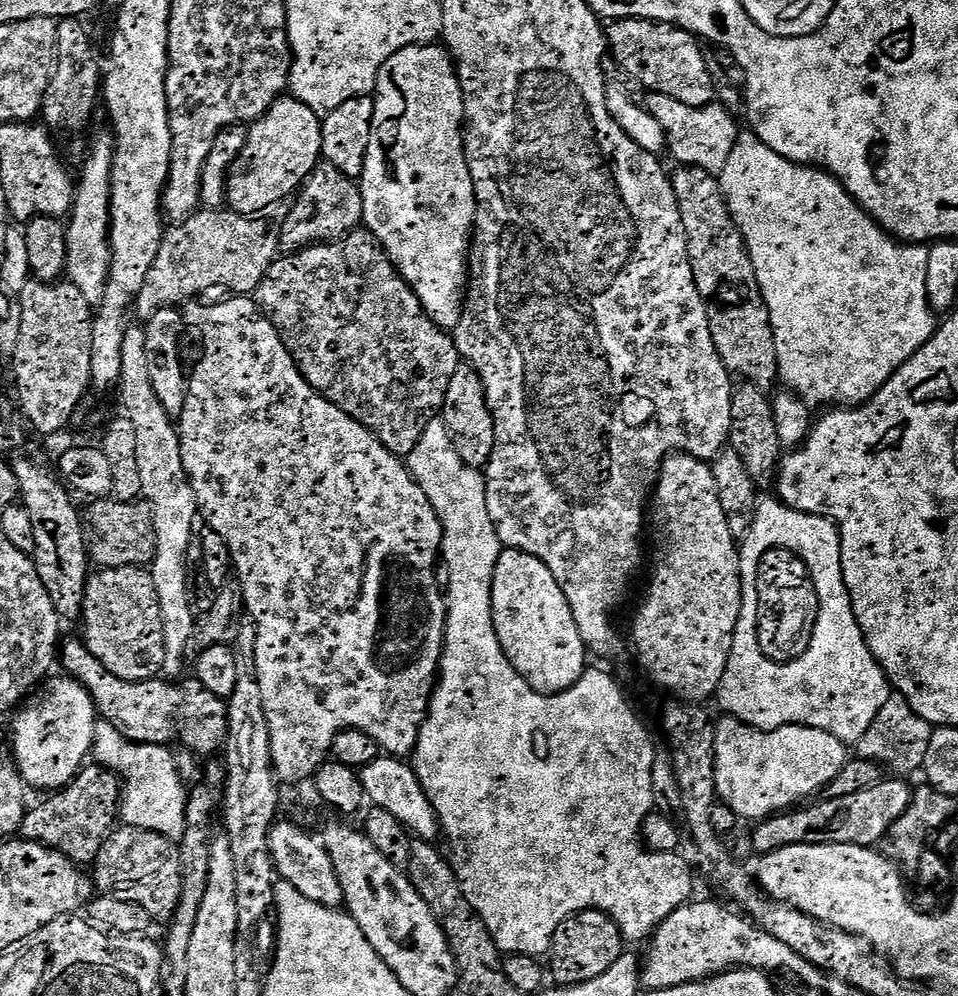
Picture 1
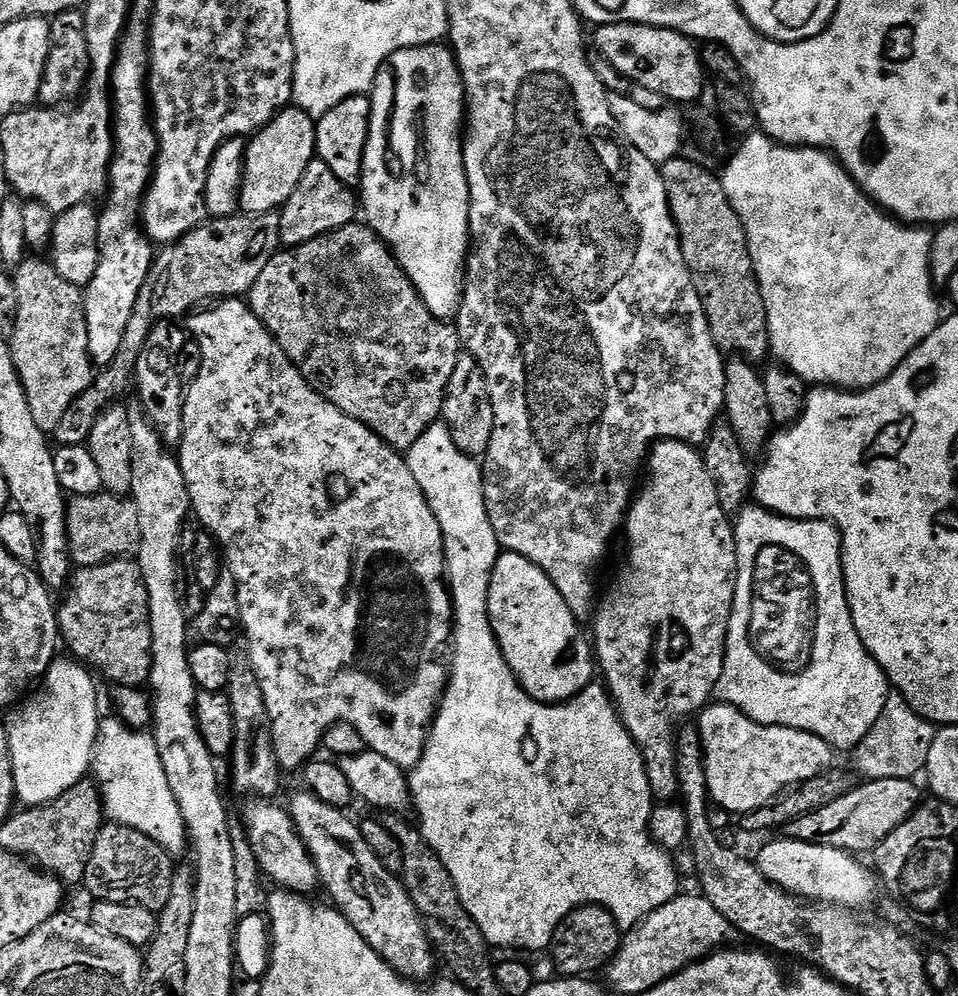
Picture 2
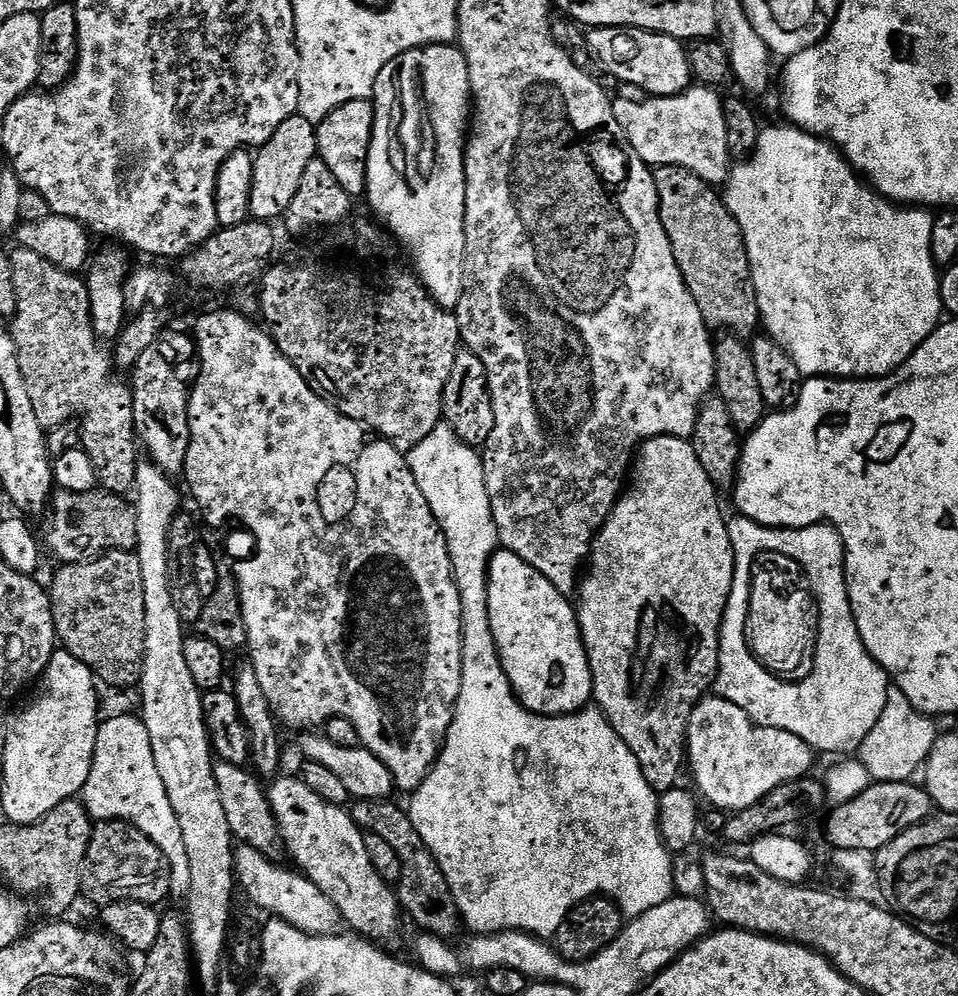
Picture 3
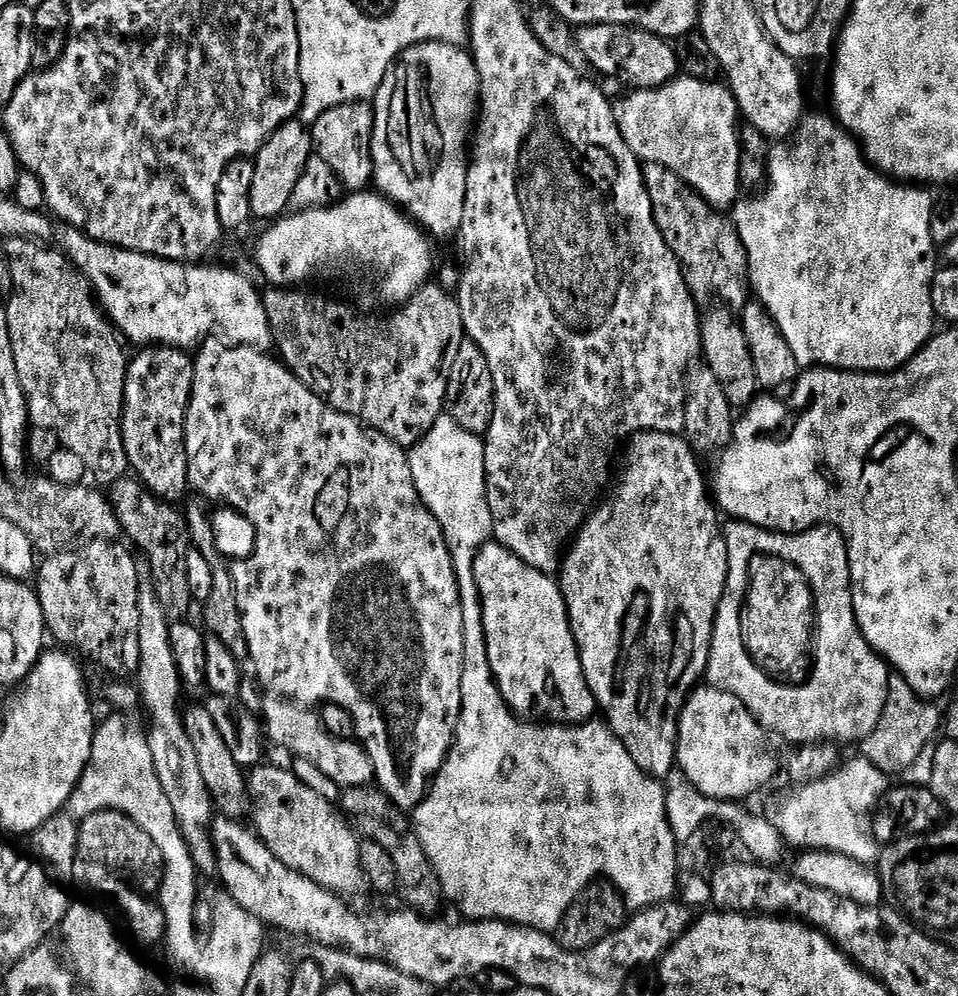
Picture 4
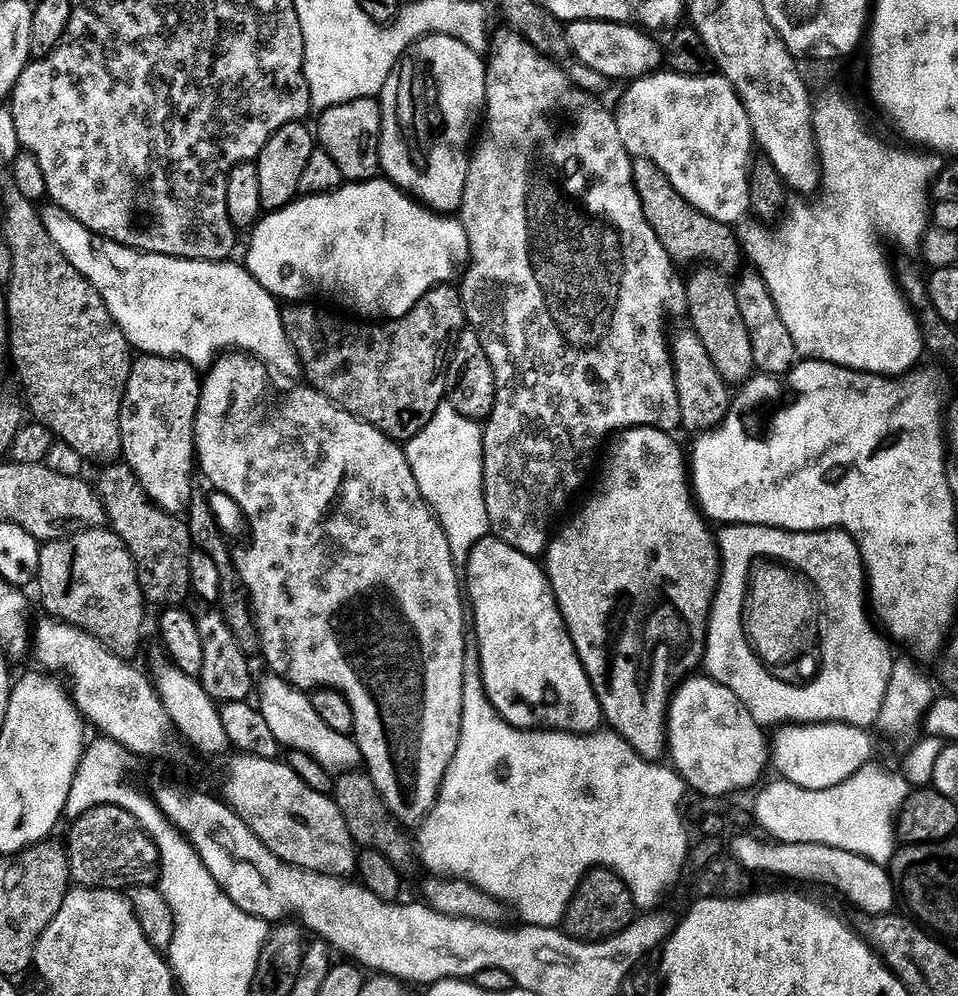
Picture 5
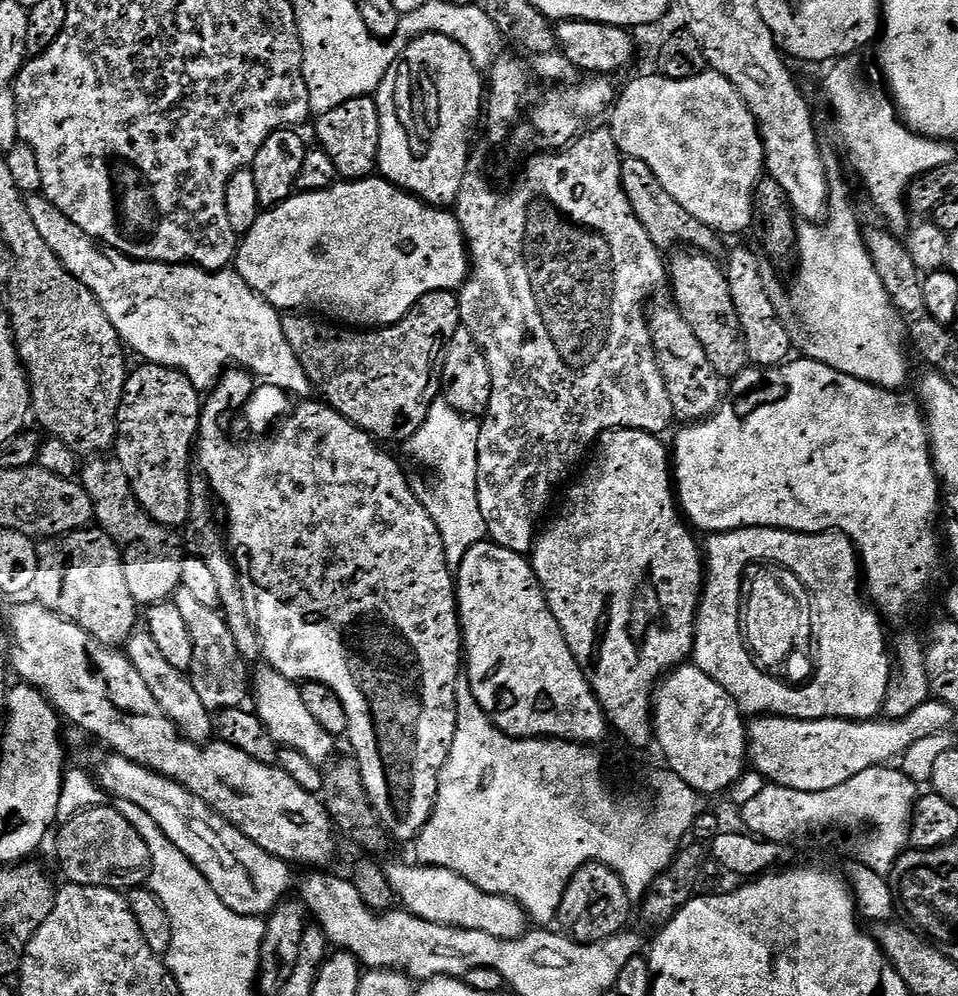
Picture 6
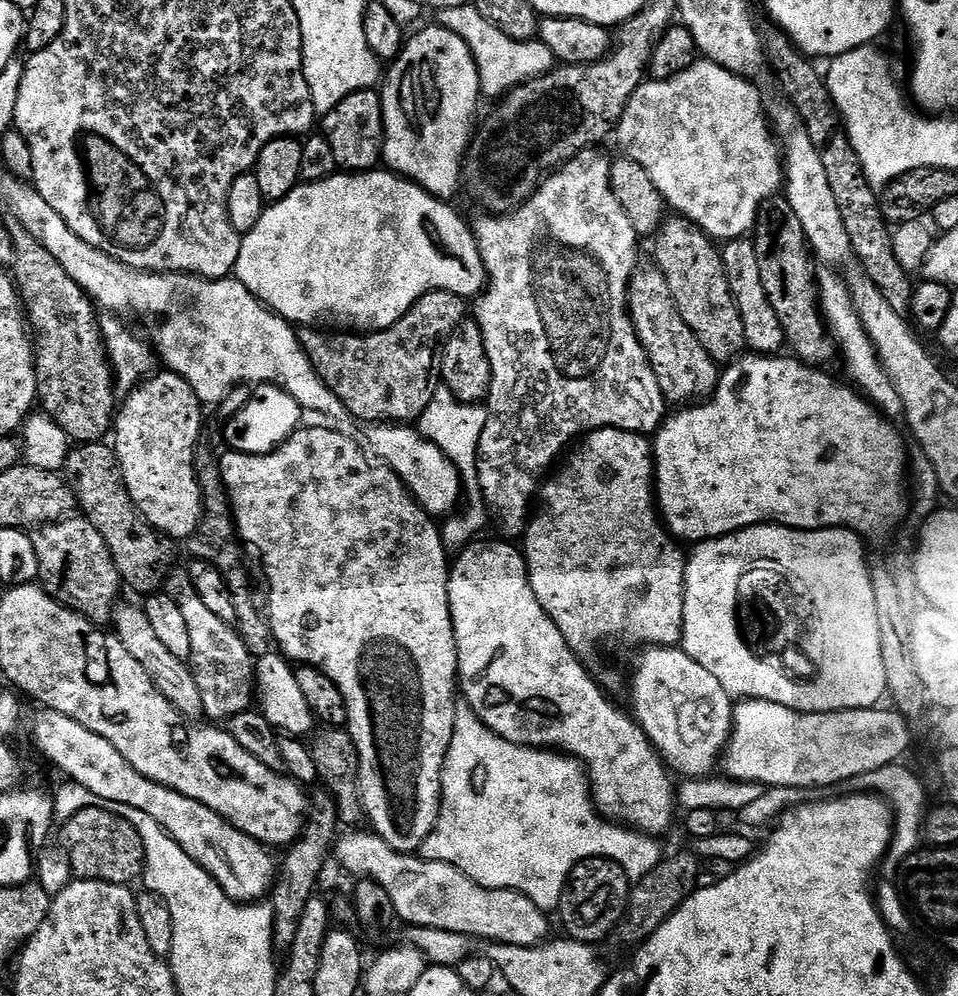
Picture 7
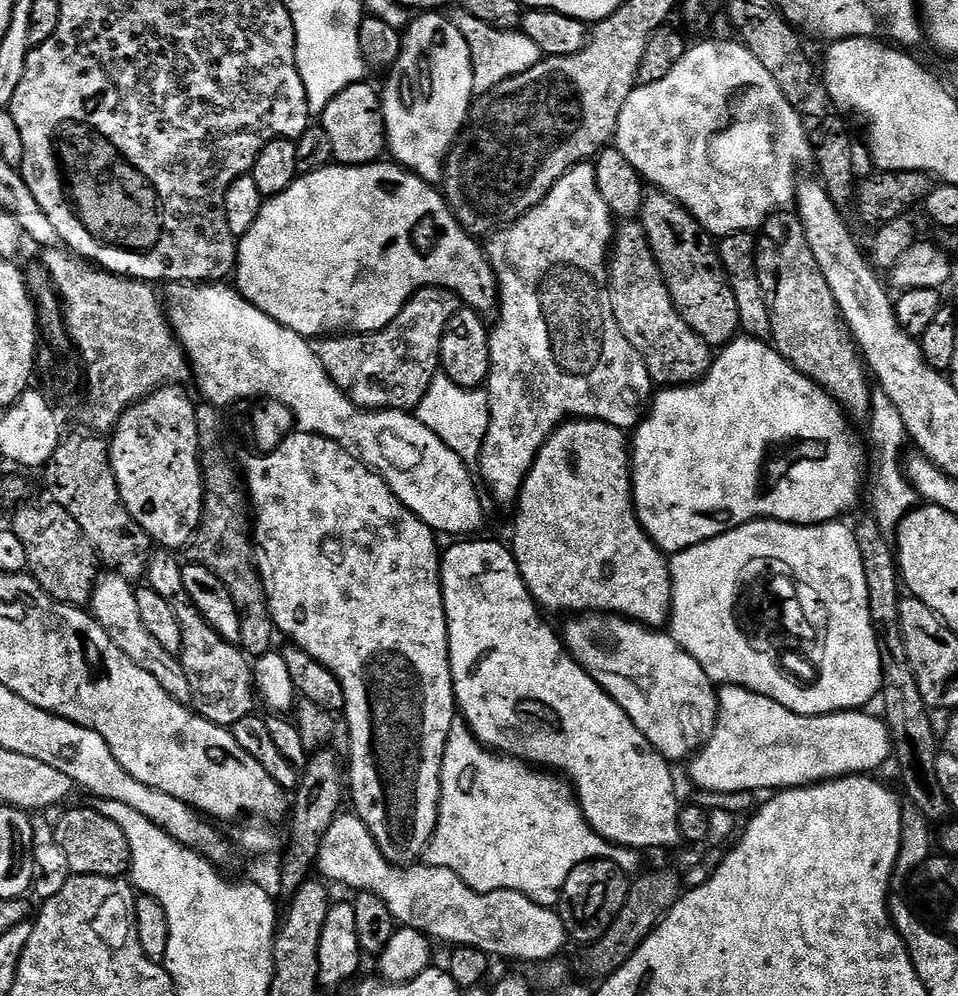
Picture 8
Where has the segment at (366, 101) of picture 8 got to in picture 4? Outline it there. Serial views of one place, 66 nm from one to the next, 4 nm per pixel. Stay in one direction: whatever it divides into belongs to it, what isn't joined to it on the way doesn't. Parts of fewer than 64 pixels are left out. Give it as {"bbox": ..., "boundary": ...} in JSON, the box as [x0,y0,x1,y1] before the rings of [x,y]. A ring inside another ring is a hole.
{"bbox":[310,102,376,193],"boundary":[[[361,102],[334,106],[323,112],[310,126],[315,155],[323,158],[333,168],[334,174],[338,174],[338,182],[342,182],[349,193],[365,191],[376,175],[372,157],[375,121],[373,105]]]}

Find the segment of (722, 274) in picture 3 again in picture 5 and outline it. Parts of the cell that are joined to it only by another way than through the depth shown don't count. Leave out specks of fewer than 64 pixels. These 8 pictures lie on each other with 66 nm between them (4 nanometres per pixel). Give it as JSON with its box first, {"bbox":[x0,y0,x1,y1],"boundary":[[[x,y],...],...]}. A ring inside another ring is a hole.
{"bbox":[632,158,742,274],"boundary":[[[635,158],[632,162],[634,186],[638,190],[638,198],[642,202],[642,210],[646,214],[646,222],[650,222],[650,230],[658,234],[658,242],[666,246],[670,258],[677,265],[698,264],[696,266],[711,266],[724,274],[731,274],[742,264],[742,249],[739,235],[729,225],[718,222],[702,210],[690,206],[674,186],[670,186],[670,178],[654,166],[646,158]]]}

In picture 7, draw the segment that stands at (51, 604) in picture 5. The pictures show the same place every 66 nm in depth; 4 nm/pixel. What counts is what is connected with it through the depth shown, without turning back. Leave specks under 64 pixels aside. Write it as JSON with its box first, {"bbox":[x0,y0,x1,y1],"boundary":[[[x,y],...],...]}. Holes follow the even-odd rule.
{"bbox":[31,518,122,622],"boundary":[[[65,518],[57,520],[54,524],[45,524],[31,533],[34,552],[37,554],[38,583],[49,596],[64,604],[74,612],[79,612],[86,619],[101,622],[113,615],[114,605],[117,603],[116,595],[122,589],[120,572],[114,566],[114,558],[110,554],[102,534],[94,530],[89,520],[83,518]]]}

